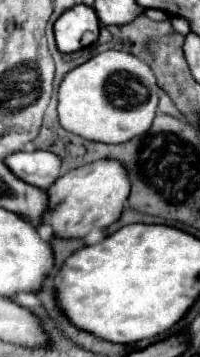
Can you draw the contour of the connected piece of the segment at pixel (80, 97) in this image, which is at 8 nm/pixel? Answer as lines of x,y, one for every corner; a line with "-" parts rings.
104,51
64,75
58,89
58,121
88,141
120,145
150,129
158,95
156,77
142,59
124,51

